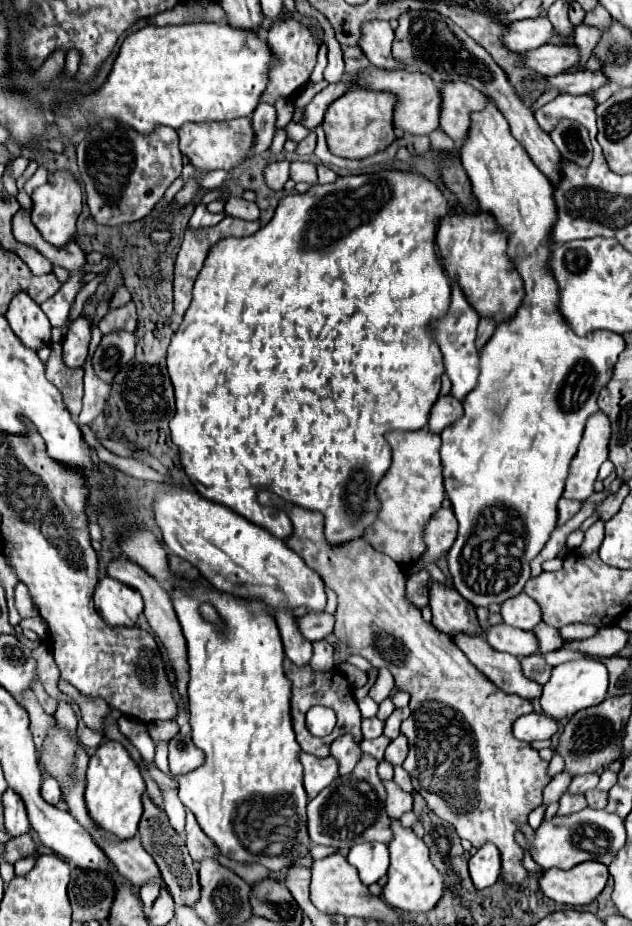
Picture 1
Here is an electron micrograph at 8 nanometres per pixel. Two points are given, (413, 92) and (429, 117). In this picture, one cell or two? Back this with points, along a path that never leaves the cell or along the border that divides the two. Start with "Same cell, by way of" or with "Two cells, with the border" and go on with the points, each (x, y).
Same cell, by way of (425, 111)

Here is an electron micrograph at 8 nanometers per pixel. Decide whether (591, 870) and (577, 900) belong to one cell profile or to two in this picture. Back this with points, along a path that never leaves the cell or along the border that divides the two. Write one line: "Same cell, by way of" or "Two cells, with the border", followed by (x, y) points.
Same cell, by way of (581, 876)

